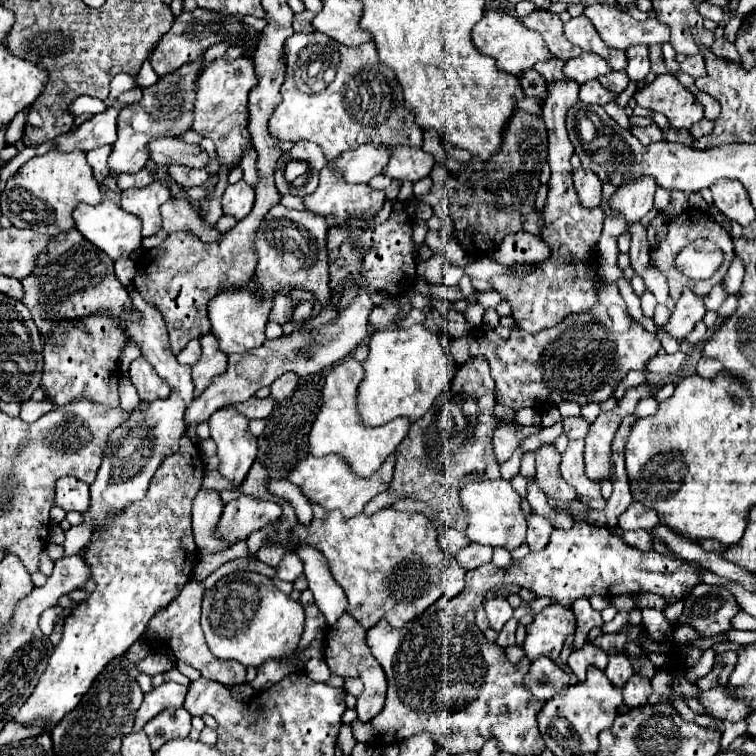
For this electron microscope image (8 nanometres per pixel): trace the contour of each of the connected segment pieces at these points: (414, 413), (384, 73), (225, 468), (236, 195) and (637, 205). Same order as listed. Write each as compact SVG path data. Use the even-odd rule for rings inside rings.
M413 324L407 330L399 328L375 330L369 340L369 358L363 362L363 368L365 368L365 378L359 384L359 396L357 396L361 420L365 426L379 426L379 424L383 426L399 416L407 416L411 422L415 422L423 412L431 408L435 398L451 382L459 366L455 366L453 356L445 352L439 338L431 330L427 330L423 324Z
M293 34L285 44L285 84L283 102L269 118L269 132L279 140L311 140L323 148L327 160L361 144L419 146L423 130L417 128L413 114L403 106L403 92L393 70L377 60L373 42L345 46L325 34ZM331 70L335 72L333 80Z
M221 408L209 418L209 428L217 444L219 474L241 486L257 456L257 438L247 430L247 418L233 408Z
M239 180L235 184L229 184L221 198L223 214L231 214L237 220L243 220L251 212L253 202L255 202L255 190L247 182Z
M643 176L639 182L627 182L611 196L611 208L625 214L627 222L641 220L653 208L653 194L655 194L655 178Z

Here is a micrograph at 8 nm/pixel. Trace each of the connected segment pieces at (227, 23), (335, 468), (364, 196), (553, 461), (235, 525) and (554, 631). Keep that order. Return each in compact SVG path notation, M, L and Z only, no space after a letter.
M195 8L191 12L181 12L171 30L161 38L161 42L157 44L153 56L151 56L151 66L157 72L159 78L175 72L177 68L195 62L203 56L203 52L207 52L213 44L219 42L229 42L231 46L243 46L245 52L243 56L253 58L257 44L259 44L259 34L257 36L249 36L245 32L245 22L237 16L229 16L229 14L217 14L215 10L203 10L203 8Z
M392 453L382 464L382 467L379 468L377 474L373 474L373 476L369 476L369 478L359 478L359 476L351 470L351 466L347 466L347 460L345 460L345 458L339 458L339 454L329 454L329 456L321 456L321 458L309 454L307 458L303 458L303 460L295 466L295 470L287 476L287 480L291 480L293 484L297 484L309 500L313 500L313 502L325 506L327 510L341 510L341 512L349 518L349 516L359 514L359 512L363 510L363 506L365 506L373 496L377 496L379 492L389 490L394 466L395 453Z
M329 166L321 170L319 186L313 194L303 198L307 210L333 216L337 220L345 218L373 218L385 202L385 194L371 190L367 184L347 184L331 172Z
M545 444L535 450L535 460L537 460L537 480L543 488L545 494L553 496L557 500L555 510L561 510L567 506L569 500L575 500L575 488L569 482L563 482L563 476L559 474L559 462L561 454L553 444Z
M241 494L237 500L225 504L217 530L225 540L233 544L279 518L281 518L281 506L277 502L267 502L255 496Z
M559 604L543 608L527 626L527 638L523 644L527 658L535 660L539 656L549 656L551 660L557 660L567 634L575 630L576 618L569 608Z

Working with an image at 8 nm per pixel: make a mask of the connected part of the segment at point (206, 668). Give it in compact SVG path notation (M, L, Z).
M191 580L185 584L185 588L179 592L179 596L175 600L169 602L169 606L165 610L161 610L159 614L155 614L155 618L149 622L147 626L147 634L157 636L159 642L169 644L169 648L175 652L177 660L183 660L187 664L191 664L193 668L197 668L201 672L203 678L215 680L223 686L233 686L233 684L243 684L245 682L245 666L239 662L231 662L231 660L221 660L215 658L211 654L211 650L205 644L205 636L201 624L199 624L199 616L201 616L201 605L203 599L203 588L197 580Z

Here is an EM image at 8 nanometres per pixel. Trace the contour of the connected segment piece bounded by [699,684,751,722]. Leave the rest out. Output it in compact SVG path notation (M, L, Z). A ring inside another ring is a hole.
M727 684L701 692L699 704L705 708L707 714L711 714L719 720L729 720L729 722L745 720L751 714L751 710L747 710L747 706L743 706L743 702L739 702L739 698L731 698L725 692L727 692Z

